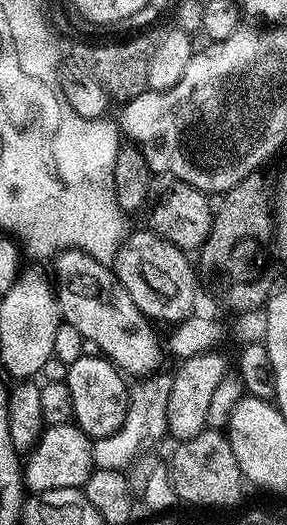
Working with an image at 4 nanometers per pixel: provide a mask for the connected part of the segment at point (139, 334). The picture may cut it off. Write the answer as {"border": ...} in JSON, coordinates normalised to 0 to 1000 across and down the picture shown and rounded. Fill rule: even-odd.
{"border":[[[272,474],[213,476],[185,501],[181,526],[223,617],[237,625],[244,619],[317,655],[341,657],[352,663],[341,667],[439,712],[530,712],[544,705],[533,701],[561,688],[564,651],[561,657],[547,651],[526,611],[460,575],[390,510]]]}

